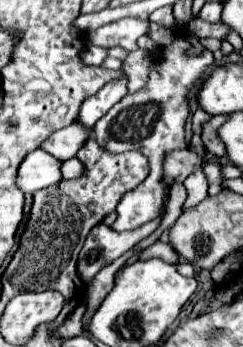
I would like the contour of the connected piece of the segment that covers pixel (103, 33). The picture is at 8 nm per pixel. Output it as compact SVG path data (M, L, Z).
M123 18L117 20L113 24L105 24L101 28L97 28L95 32L91 32L87 36L87 42L93 46L101 46L101 48L113 48L113 46L121 46L123 50L131 52L137 50L137 40L139 36L149 32L149 22L143 22L139 18Z

